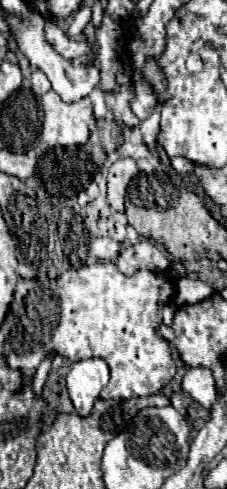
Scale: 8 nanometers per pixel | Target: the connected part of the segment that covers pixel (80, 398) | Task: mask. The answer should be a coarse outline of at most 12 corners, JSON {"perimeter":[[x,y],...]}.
{"perimeter":[[100,357],[72,365],[66,387],[78,415],[90,415],[108,385]]}

